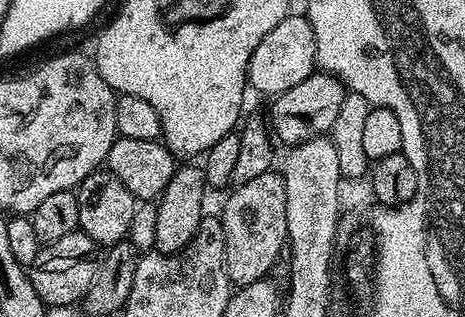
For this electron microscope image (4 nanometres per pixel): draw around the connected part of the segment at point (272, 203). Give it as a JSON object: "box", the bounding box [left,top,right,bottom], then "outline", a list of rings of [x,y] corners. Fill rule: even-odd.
{"box":[220,170,288,286],"outline":[[[271,170],[244,182],[233,189],[220,211],[224,226],[224,262],[231,285],[241,286],[271,275],[278,255],[283,255],[288,241],[288,218],[286,217],[286,191],[281,175]]]}

